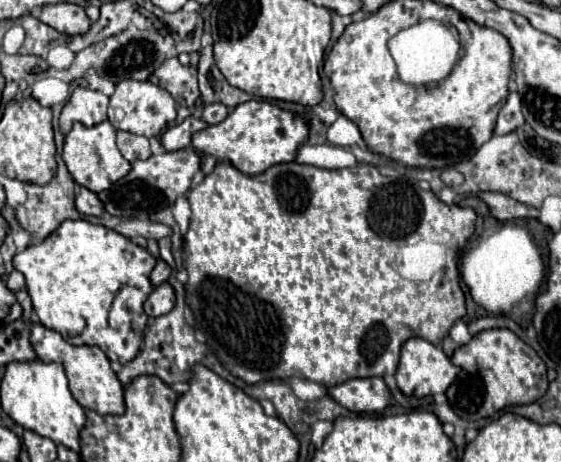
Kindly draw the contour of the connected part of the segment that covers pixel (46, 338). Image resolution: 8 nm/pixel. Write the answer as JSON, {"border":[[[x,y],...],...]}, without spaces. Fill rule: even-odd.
{"border":[[[36,323],[32,327],[32,337],[30,337],[38,359],[40,361],[54,361],[54,363],[62,363],[66,369],[66,377],[70,383],[70,391],[74,395],[74,399],[84,407],[84,409],[92,409],[100,415],[120,415],[126,411],[124,405],[124,387],[118,381],[116,373],[110,367],[108,357],[104,355],[104,351],[100,347],[90,347],[90,345],[82,345],[82,347],[74,347],[70,343],[66,343],[62,339],[60,333]]]}

